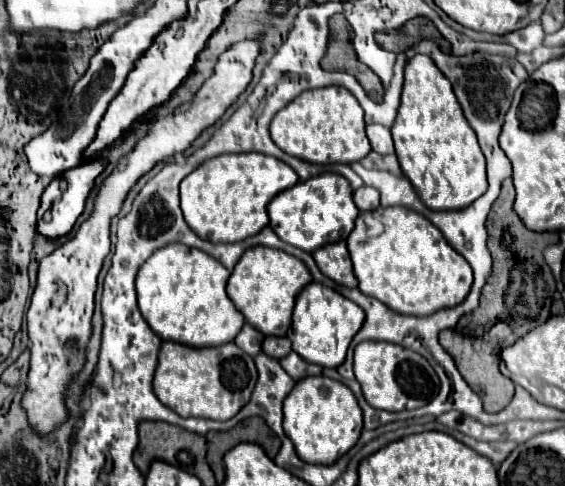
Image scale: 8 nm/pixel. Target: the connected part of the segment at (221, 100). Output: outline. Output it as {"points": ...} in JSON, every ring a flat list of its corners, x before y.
{"points":[[245,40,233,44,227,52,219,56,215,72,199,88,193,100,181,104,171,116,165,116,149,126,149,132,135,144,135,148,119,158,117,166,109,176,103,178,99,192,95,196,93,214,79,226,77,234,59,246,55,252,45,256,39,262,37,286,31,296,31,306,27,310,29,322,29,340,31,340,31,368,29,368,29,390,23,396,23,408,29,414,29,424,37,434,55,432,57,424,67,418,63,406,63,392,73,378,83,368,85,362,85,344,91,336,91,316,93,316,93,296,97,288,97,276,103,264,103,258,111,250,111,220,121,212,121,206,129,190,137,180,151,172,157,162,185,152,205,128,213,126,225,110,237,100,237,96,251,82,253,62,259,54,257,40]]}

